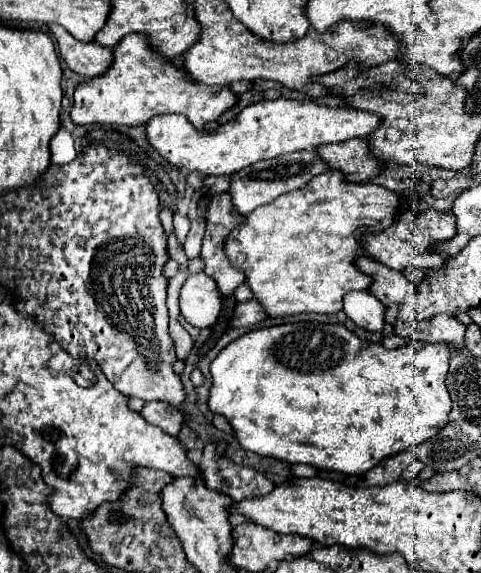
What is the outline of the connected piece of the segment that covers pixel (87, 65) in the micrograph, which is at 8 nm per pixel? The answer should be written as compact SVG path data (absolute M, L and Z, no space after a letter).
M49 24L47 28L49 28L49 32L53 32L53 40L57 44L57 50L61 50L59 56L65 60L65 64L73 72L77 72L85 78L95 78L111 66L113 48L99 46L97 42L75 40L59 24Z

